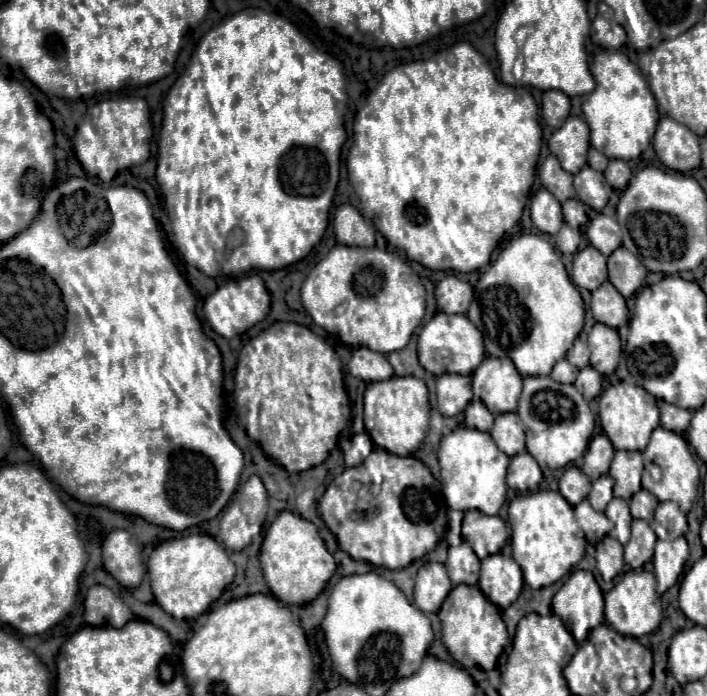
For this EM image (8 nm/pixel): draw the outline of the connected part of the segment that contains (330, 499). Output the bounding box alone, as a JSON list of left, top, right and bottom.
[318,449,446,569]

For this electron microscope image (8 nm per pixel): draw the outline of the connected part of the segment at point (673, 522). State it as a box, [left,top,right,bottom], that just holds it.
[654,503,686,539]

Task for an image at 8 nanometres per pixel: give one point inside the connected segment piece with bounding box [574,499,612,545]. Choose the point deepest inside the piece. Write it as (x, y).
(595, 525)

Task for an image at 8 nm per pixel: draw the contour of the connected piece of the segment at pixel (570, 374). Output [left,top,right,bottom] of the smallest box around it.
[550,359,576,383]

